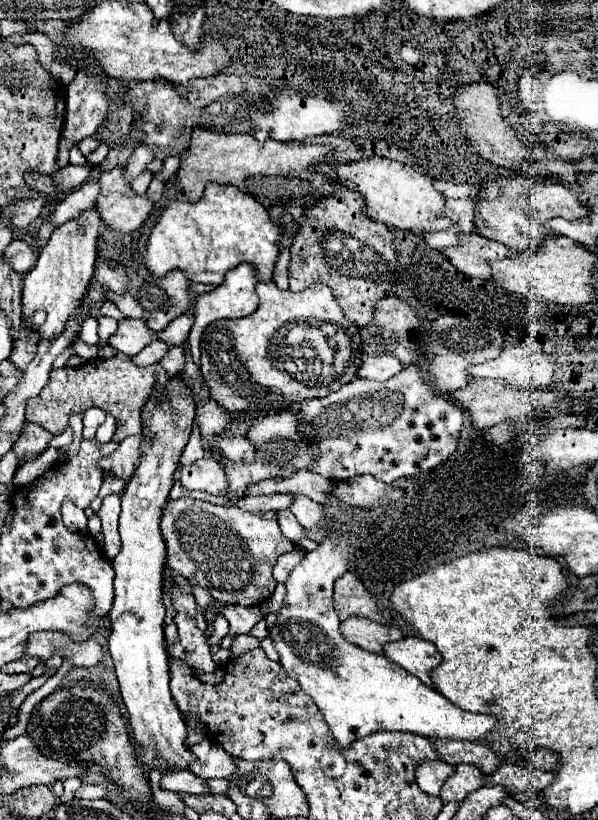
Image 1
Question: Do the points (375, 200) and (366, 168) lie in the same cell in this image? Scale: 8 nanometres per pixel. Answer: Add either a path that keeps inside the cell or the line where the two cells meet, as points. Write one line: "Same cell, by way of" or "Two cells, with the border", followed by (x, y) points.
Same cell, by way of (368, 184)

